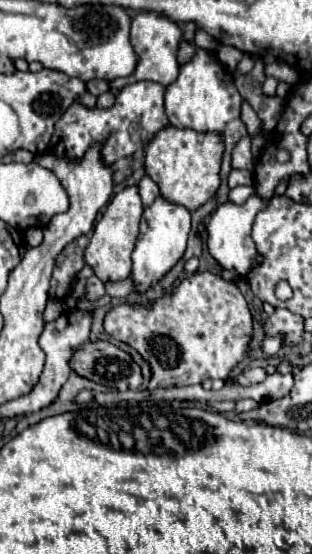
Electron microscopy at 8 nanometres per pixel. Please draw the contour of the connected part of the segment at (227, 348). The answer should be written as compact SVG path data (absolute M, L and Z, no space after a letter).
M195 272L191 274L191 278L183 278L173 288L171 294L157 298L149 306L129 304L129 302L117 304L107 312L103 328L111 338L129 344L133 350L141 354L145 362L149 362L149 368L151 368L149 390L155 390L163 386L201 384L205 378L225 380L229 372L249 354L253 318L235 280L223 280L215 272Z

